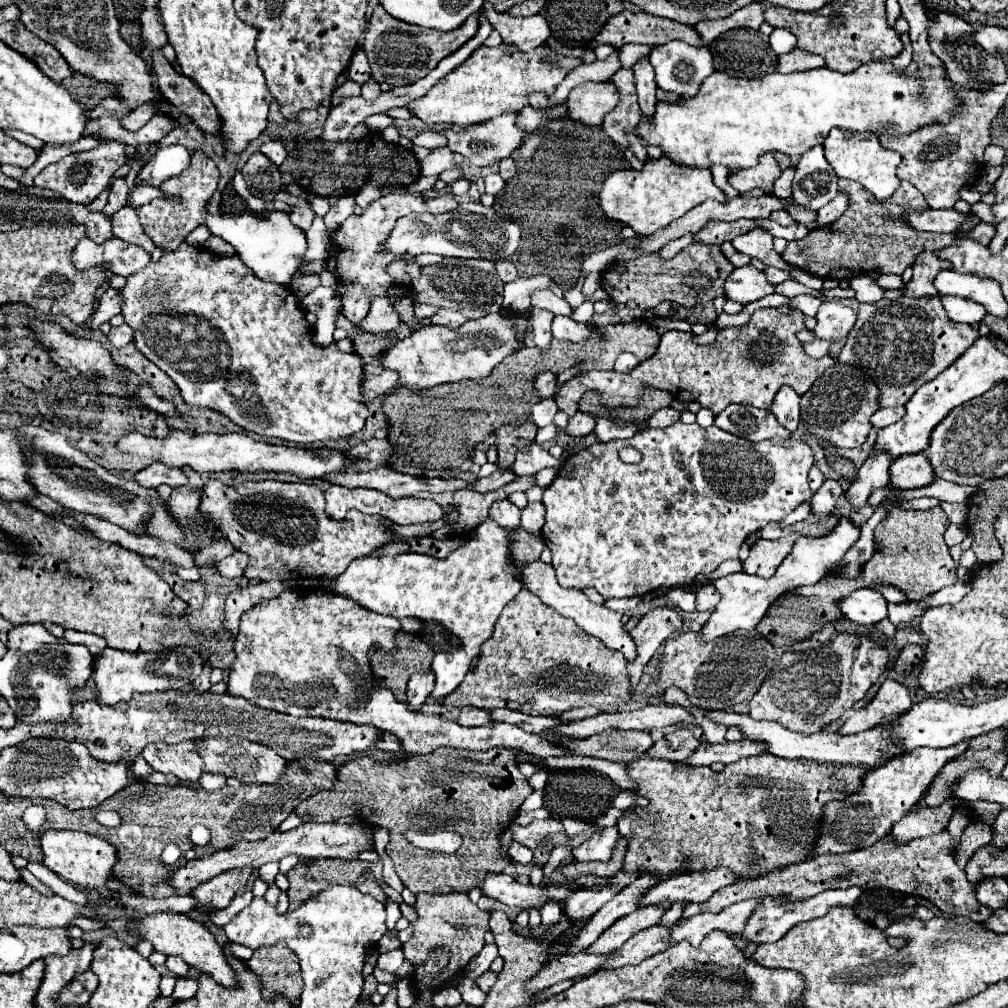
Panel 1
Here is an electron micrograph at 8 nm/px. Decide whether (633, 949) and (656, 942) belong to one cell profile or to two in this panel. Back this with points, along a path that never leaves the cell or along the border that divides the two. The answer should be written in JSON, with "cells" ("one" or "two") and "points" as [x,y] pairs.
{"cells":"one","points":[[645,943]]}

